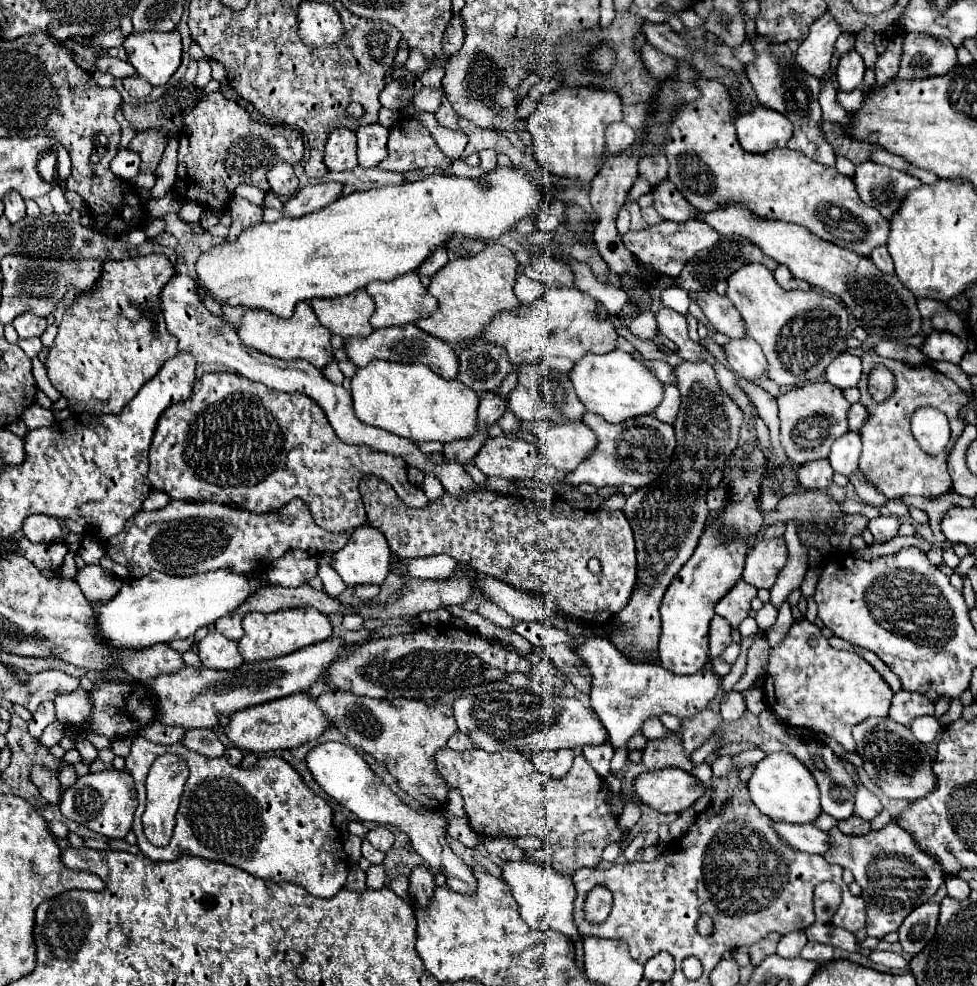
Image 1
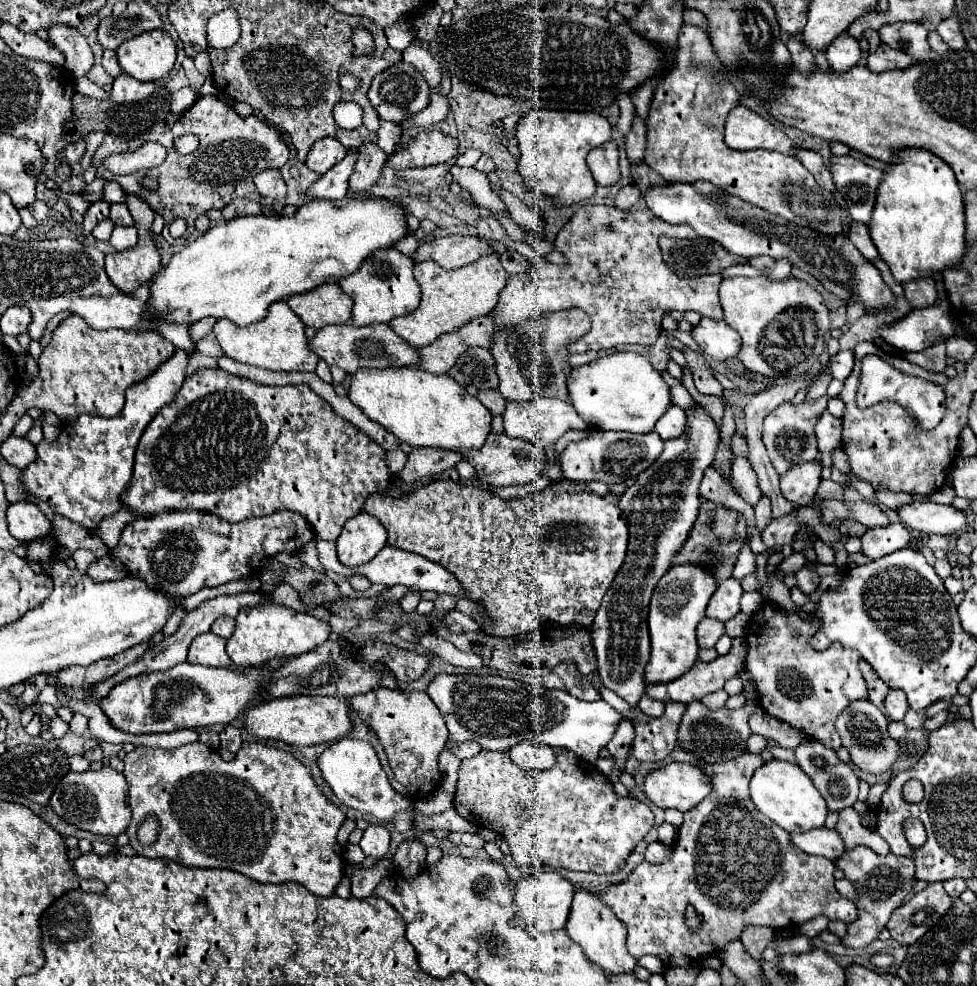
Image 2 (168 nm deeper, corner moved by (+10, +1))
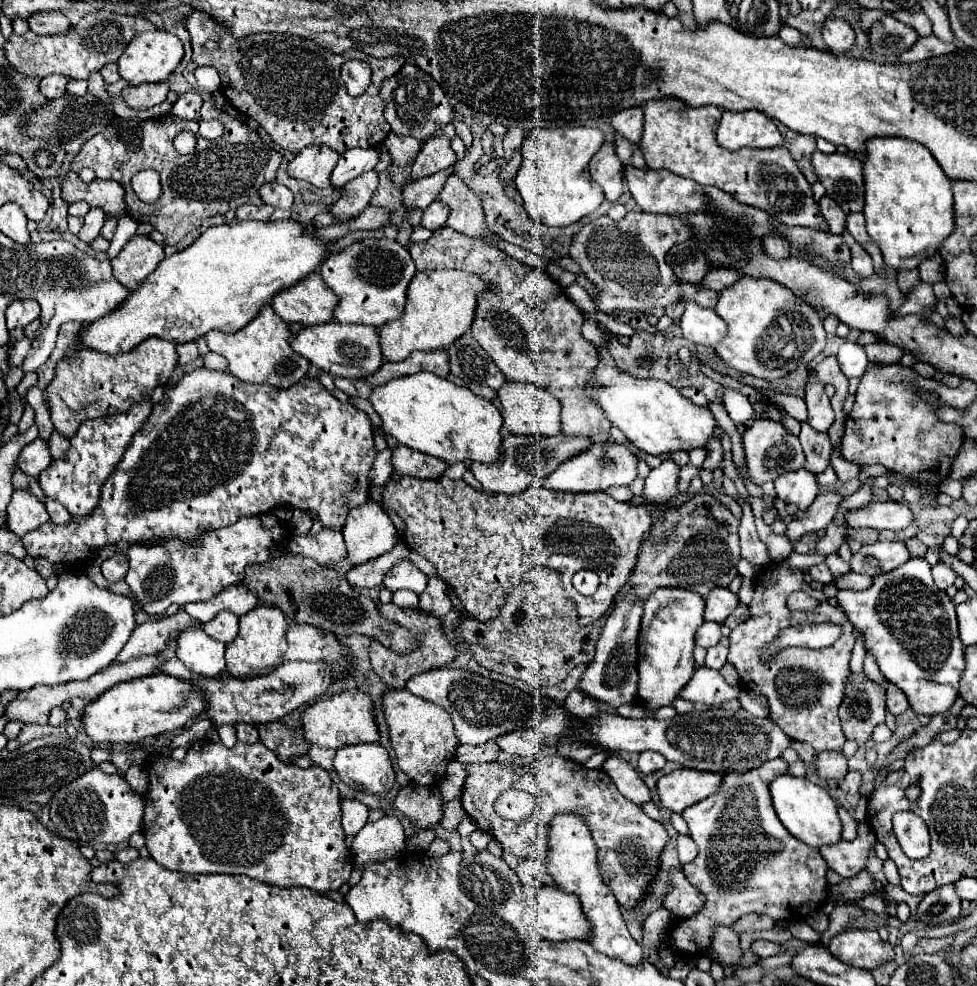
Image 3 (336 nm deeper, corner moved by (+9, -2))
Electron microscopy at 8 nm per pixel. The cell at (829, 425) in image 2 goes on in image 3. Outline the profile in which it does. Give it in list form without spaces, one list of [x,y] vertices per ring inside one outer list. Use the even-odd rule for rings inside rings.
[[[809,371],[809,377],[807,377],[805,403],[809,411],[809,425],[817,431],[827,431],[833,425],[835,413],[825,393],[825,385],[813,377],[813,371]]]

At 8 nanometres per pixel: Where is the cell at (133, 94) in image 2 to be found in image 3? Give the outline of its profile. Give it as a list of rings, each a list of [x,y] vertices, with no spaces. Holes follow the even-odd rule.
[[[143,83],[139,87],[125,87],[123,99],[133,109],[149,109],[165,101],[169,93],[169,83]]]

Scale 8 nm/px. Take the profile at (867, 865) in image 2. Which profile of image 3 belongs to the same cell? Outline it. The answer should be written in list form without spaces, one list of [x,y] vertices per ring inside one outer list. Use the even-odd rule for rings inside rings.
[[[847,929],[833,937],[831,953],[843,963],[863,969],[877,969],[895,957],[893,945],[883,941],[877,931],[869,929]]]

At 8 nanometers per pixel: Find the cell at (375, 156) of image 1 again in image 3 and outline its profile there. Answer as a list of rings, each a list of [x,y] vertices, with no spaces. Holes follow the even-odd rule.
[[[367,171],[361,177],[355,177],[345,185],[343,197],[333,205],[331,213],[339,223],[347,223],[349,219],[357,217],[371,201],[373,191],[377,189],[377,173]]]

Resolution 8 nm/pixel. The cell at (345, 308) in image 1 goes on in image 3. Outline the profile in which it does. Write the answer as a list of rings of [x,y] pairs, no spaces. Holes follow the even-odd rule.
[[[309,273],[309,277],[303,277],[295,287],[291,285],[271,299],[271,307],[283,321],[295,321],[301,325],[333,321],[335,305],[337,297],[319,273]]]

